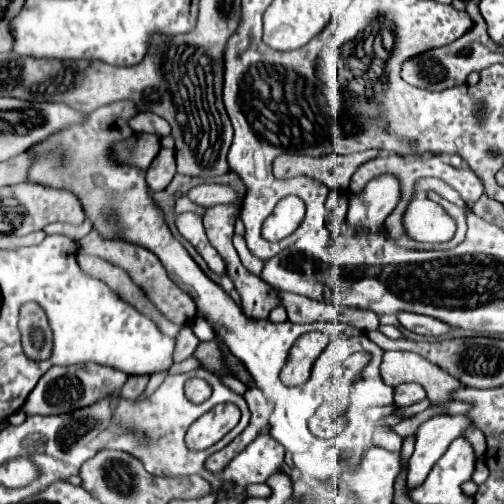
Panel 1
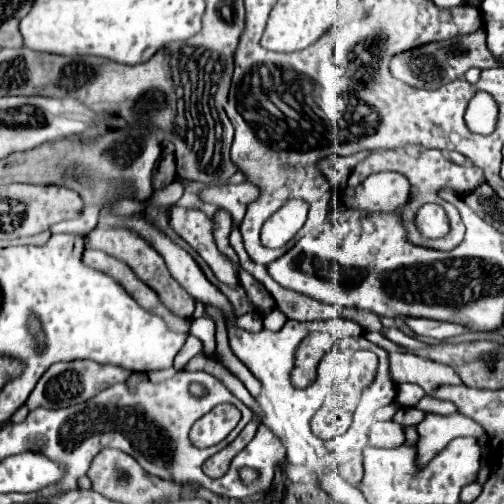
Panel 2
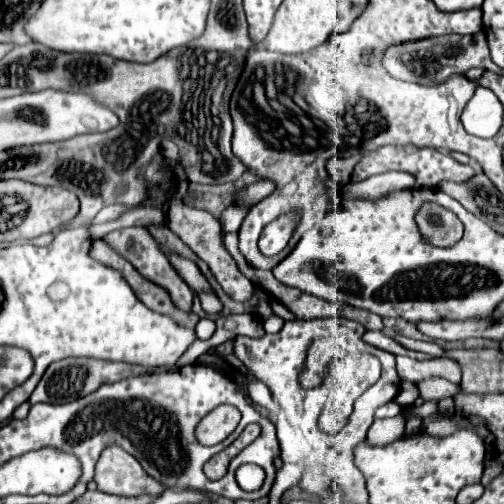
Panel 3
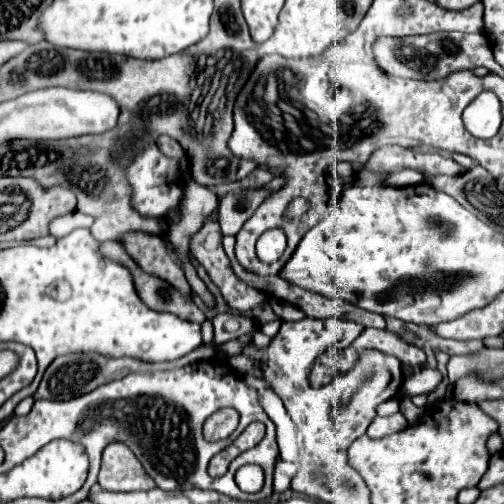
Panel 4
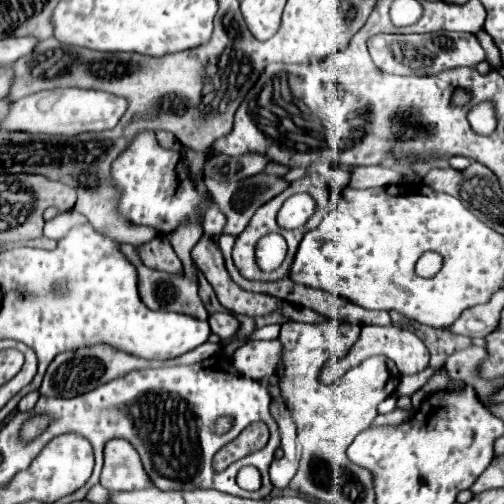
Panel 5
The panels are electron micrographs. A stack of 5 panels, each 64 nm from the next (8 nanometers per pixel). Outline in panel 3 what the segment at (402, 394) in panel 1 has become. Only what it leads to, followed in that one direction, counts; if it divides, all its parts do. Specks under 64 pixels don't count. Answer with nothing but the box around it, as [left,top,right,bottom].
[396,386,418,406]

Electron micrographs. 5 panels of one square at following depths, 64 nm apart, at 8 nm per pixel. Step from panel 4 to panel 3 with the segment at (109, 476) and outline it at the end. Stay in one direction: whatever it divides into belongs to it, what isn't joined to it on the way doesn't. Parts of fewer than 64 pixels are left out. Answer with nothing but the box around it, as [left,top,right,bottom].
[94,446,166,496]

